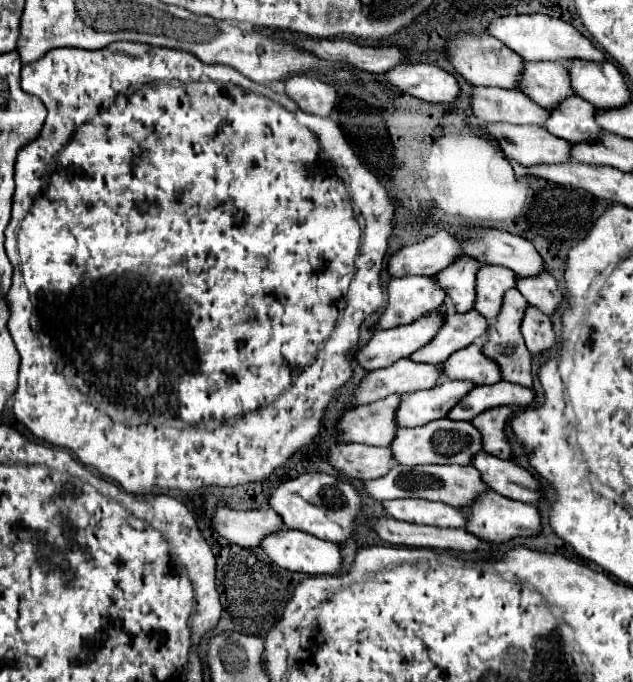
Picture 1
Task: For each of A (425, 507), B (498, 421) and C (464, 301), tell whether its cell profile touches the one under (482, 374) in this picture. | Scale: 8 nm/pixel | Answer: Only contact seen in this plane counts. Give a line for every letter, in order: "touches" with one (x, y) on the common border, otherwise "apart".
A: apart
B: apart
C: apart

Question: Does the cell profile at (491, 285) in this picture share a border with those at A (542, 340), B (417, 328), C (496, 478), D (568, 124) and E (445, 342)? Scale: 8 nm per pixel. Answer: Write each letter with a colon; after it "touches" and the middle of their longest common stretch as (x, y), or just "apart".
A: apart
B: apart
C: apart
D: apart
E: touches (481, 315)

